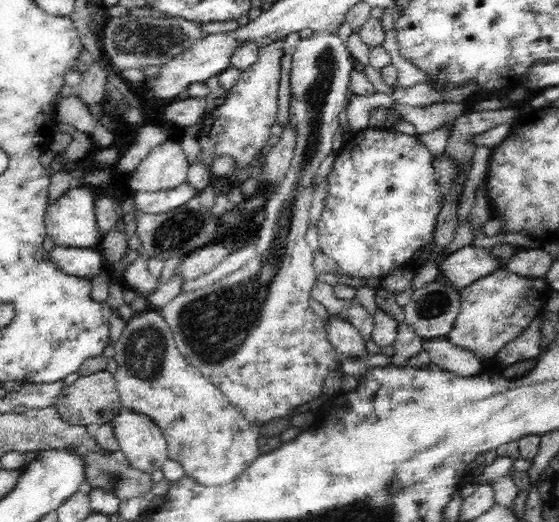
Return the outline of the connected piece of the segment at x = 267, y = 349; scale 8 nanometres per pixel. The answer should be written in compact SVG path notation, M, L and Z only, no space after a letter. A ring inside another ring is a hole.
M314 32L297 44L292 55L289 105L289 125L296 130L294 156L283 181L268 195L263 206L265 220L255 229L256 254L239 269L211 285L180 293L160 312L174 333L176 348L187 363L218 387L250 423L258 426L288 416L302 403L317 398L326 377L338 368L341 360L327 339L324 323L309 307L312 287L318 279L312 266L315 252L304 237L310 221L310 203L314 197L312 179L320 163L333 153L334 133L339 127L338 113L347 101L348 81L353 70L348 53L344 41L332 32Z

